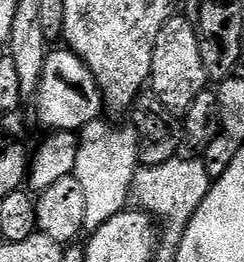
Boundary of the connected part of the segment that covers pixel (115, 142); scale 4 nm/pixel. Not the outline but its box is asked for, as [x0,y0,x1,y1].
[75,119,139,233]

